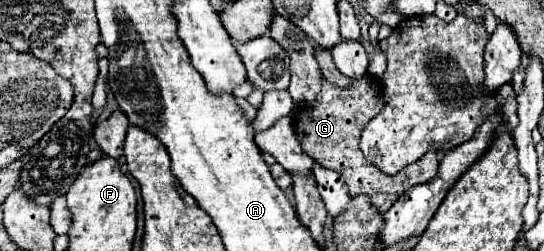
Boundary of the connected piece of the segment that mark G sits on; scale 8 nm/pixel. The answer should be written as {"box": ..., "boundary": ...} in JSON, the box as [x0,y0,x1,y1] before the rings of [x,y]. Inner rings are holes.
{"box":[294,78,440,212],"boundary":[[[360,78],[352,80],[350,88],[336,88],[328,80],[322,80],[322,92],[314,104],[314,108],[302,108],[294,120],[296,124],[296,134],[300,138],[300,144],[304,152],[316,160],[320,166],[342,172],[346,178],[346,184],[350,188],[350,196],[358,194],[368,194],[372,198],[372,204],[380,210],[386,212],[408,188],[414,188],[416,184],[424,184],[436,176],[440,160],[436,152],[428,152],[422,156],[416,164],[410,164],[408,168],[400,170],[396,176],[388,176],[380,172],[376,166],[368,164],[364,154],[360,152],[360,134],[364,126],[384,108],[384,96],[382,88],[378,82]]]}

